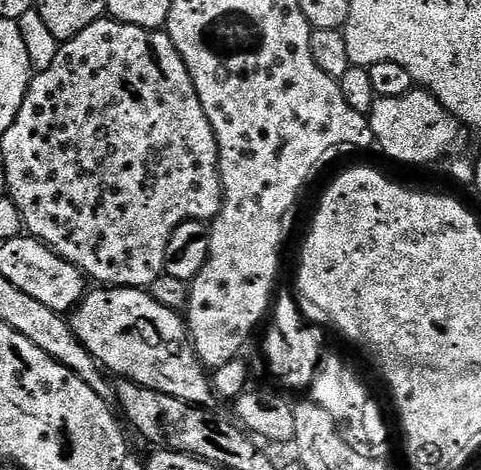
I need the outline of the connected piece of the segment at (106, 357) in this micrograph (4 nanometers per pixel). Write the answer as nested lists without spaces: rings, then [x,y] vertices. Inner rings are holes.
[[[99,287],[96,290],[96,293],[88,292],[84,296],[70,314],[69,320],[77,339],[95,356],[104,370],[110,371],[116,378],[136,381],[138,385],[173,395],[190,405],[210,406],[210,401],[213,401],[211,379],[203,362],[195,354],[186,320],[176,310],[161,307],[161,303],[157,303],[150,292],[142,289]]]

